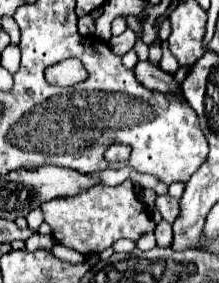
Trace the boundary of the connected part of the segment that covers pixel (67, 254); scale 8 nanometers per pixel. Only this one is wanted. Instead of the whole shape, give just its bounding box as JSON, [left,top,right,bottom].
[51,243,86,264]

